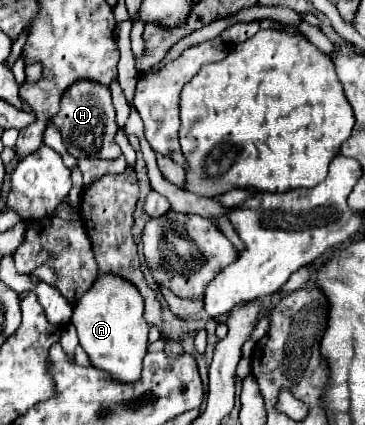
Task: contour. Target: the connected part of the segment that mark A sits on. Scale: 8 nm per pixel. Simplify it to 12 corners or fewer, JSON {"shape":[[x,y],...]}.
{"shape":[[100,275],[70,323],[94,367],[138,381],[148,323],[138,289]]}

